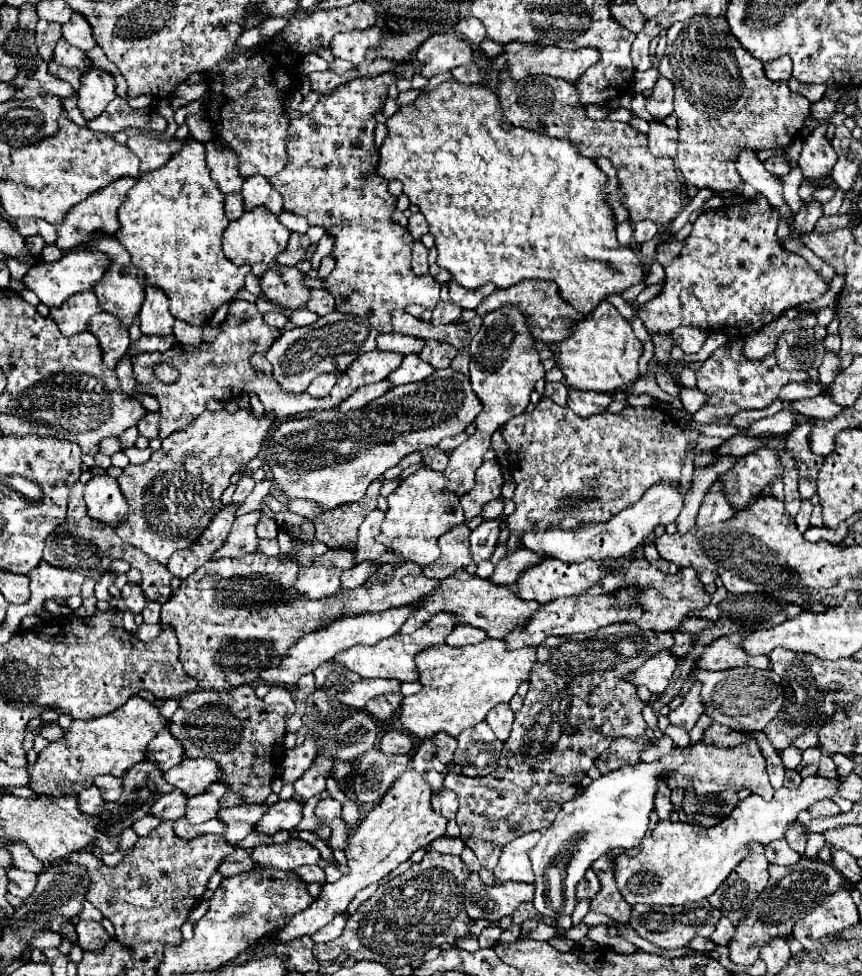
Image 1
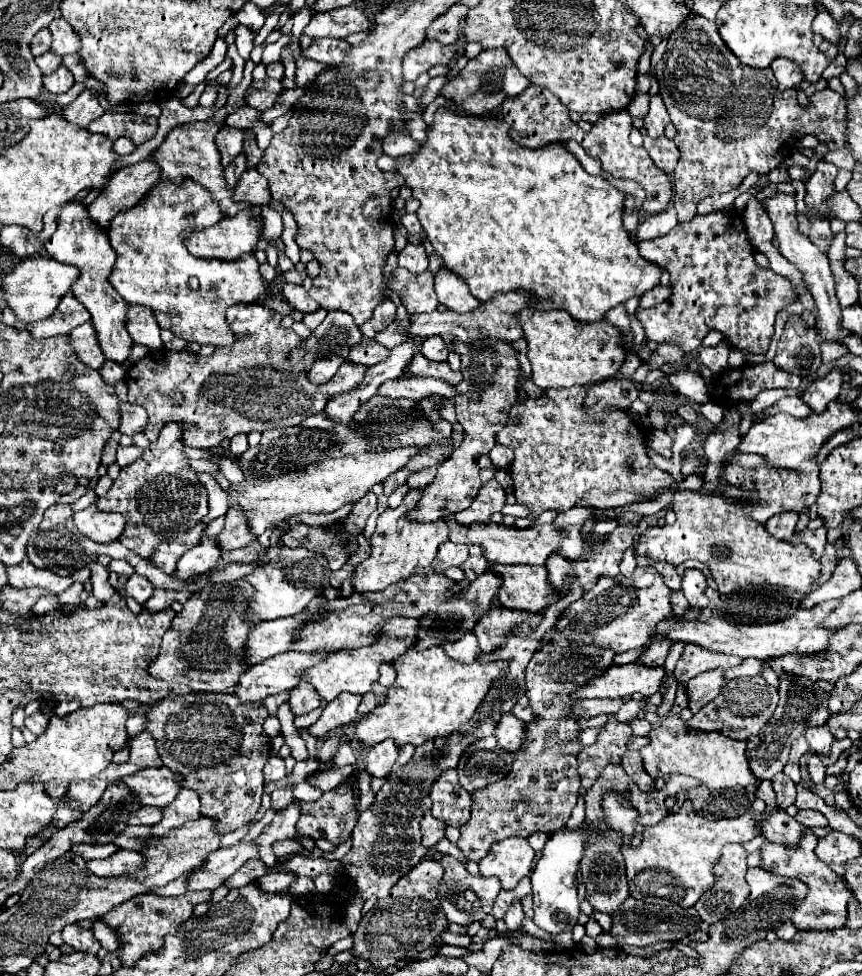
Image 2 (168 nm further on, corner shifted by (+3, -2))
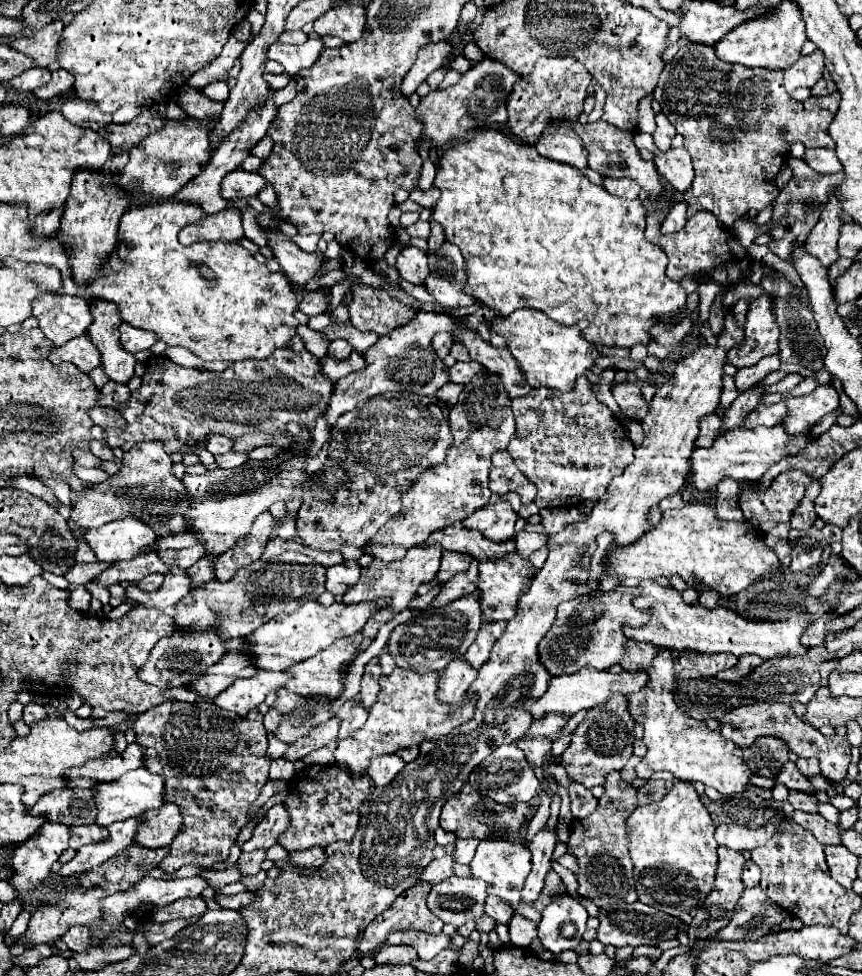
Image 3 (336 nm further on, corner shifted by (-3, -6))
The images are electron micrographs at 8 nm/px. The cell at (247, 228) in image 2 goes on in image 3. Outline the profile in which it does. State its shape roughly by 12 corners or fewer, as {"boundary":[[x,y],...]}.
{"boundary":[[240,210],[218,214],[184,226],[184,246],[200,240],[238,242],[242,238]]}

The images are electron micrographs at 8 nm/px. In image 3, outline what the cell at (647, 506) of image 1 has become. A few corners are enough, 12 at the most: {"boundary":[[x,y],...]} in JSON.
{"boundary":[[462,522],[428,536],[448,552],[464,552],[476,560],[514,552],[514,542],[488,542]]}

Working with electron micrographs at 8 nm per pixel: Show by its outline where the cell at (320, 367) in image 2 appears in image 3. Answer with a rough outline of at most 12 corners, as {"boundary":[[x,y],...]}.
{"boundary":[[332,340],[328,354],[346,358],[354,348],[348,340]]}

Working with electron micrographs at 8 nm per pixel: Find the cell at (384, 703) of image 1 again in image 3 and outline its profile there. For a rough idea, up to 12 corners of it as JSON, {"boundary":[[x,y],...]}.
{"boundary":[[378,658],[366,664],[366,674],[362,678],[362,702],[370,708],[376,702],[378,682],[372,670]]}

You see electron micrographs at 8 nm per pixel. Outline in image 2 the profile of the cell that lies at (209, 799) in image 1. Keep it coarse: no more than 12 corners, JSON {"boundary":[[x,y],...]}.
{"boundary":[[184,788],[152,834],[166,836],[200,816],[200,796]]}

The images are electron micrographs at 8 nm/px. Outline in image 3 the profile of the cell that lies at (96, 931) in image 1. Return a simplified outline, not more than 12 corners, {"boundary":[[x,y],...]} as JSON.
{"boundary":[[70,926],[62,940],[72,952],[90,948],[90,930]]}

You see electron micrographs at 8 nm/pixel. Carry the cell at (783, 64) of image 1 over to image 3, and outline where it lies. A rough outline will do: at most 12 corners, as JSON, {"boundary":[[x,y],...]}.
{"boundary":[[814,50],[784,70],[788,92],[812,88],[824,74],[824,54]]}

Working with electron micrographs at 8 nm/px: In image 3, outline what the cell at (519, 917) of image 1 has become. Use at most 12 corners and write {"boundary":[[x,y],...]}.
{"boundary":[[488,896],[484,912],[496,922],[510,922],[512,908],[498,896]]}

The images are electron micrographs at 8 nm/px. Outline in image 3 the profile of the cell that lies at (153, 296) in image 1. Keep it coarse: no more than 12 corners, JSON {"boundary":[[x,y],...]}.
{"boundary":[[120,324],[120,344],[130,354],[148,350],[156,334]]}

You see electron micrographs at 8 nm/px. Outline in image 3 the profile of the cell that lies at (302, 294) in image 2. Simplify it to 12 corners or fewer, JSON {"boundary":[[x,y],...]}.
{"boundary":[[330,288],[304,294],[300,310],[308,316],[326,312]]}

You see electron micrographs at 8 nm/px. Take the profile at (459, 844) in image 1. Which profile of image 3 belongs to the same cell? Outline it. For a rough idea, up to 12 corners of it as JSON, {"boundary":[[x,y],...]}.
{"boundary":[[450,876],[430,888],[426,904],[458,928],[484,914],[488,884]]}

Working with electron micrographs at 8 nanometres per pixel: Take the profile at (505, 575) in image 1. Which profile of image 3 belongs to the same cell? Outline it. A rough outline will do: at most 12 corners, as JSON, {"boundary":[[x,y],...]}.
{"boundary":[[478,594],[426,608],[386,644],[398,668],[442,672],[482,626]]}

